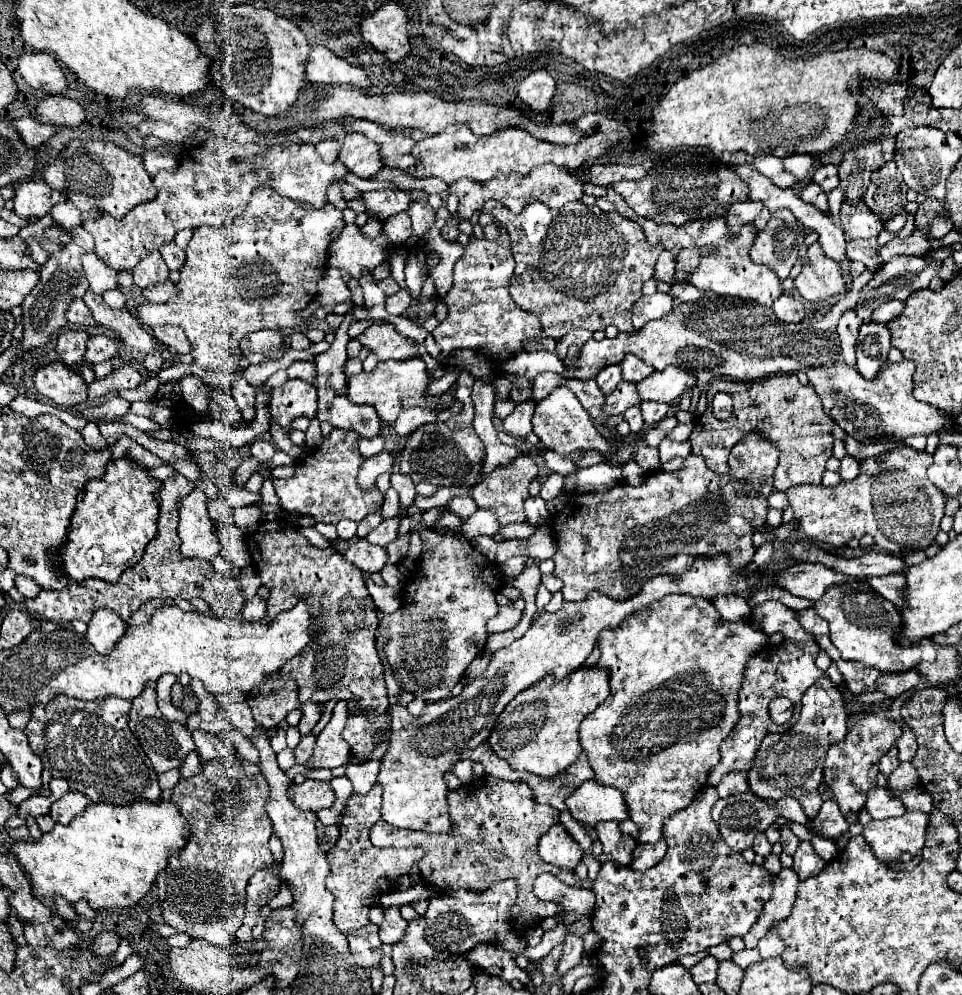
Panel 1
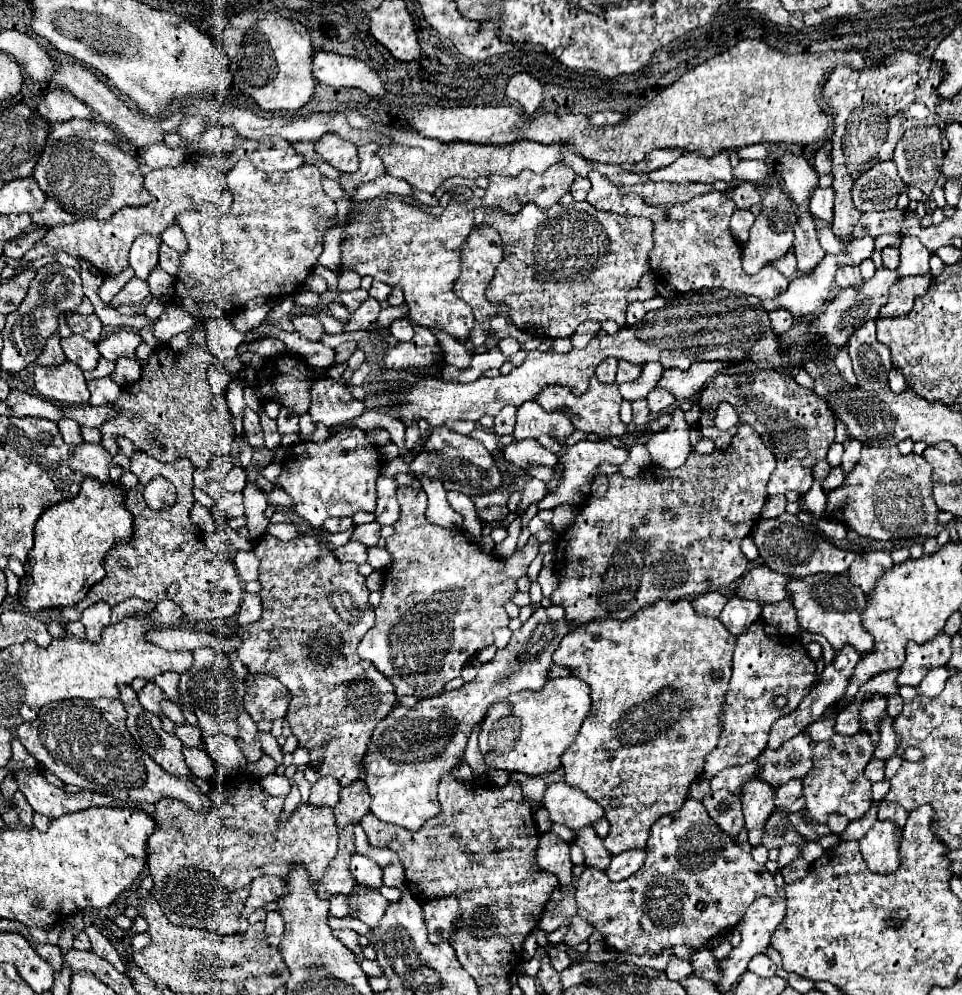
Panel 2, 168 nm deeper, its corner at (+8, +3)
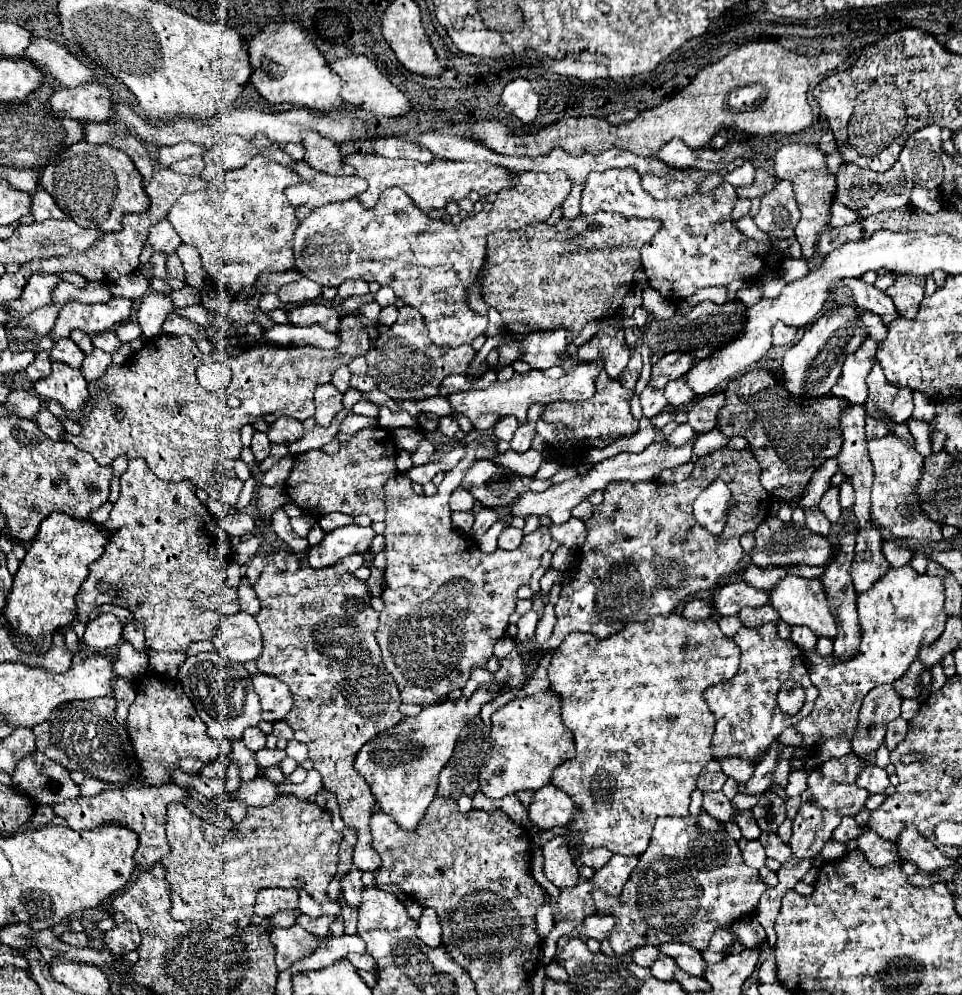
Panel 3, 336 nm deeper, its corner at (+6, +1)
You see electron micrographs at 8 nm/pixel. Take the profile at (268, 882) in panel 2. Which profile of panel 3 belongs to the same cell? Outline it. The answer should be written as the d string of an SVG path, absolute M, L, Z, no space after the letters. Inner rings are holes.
M265 888L257 894L255 914L257 916L271 916L277 910L295 910L297 908L297 890L283 890L283 888Z

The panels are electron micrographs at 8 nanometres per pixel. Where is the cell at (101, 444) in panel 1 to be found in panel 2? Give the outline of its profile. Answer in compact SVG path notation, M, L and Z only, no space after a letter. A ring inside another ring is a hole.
M63 418L63 420L57 422L57 426L59 426L63 442L67 442L67 444L79 444L79 442L83 442L83 438L79 434L79 424L75 420Z

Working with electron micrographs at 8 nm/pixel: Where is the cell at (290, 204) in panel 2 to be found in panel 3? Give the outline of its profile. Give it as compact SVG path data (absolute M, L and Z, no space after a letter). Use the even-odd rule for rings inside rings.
M255 156L243 168L223 174L207 190L181 196L167 220L185 244L199 250L213 284L237 296L253 288L263 272L295 270L291 240L299 220L297 208L285 198L285 190L297 182L303 182L303 178L291 168L275 164L265 156ZM213 258L221 258L221 262L213 266Z

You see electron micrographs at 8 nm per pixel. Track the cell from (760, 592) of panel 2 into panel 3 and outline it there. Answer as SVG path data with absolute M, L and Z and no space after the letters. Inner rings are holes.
M743 580L721 586L713 596L715 612L721 616L733 616L739 614L741 608L759 608L765 606L767 602L769 598L765 598L765 590L757 590Z

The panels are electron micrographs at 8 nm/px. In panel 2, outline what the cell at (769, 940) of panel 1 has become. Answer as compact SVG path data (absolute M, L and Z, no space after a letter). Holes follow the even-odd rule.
M759 954L759 956L755 956L753 960L751 960L751 964L749 964L749 970L753 972L753 974L757 974L757 976L775 976L775 970L777 970L777 966L775 966L775 962L767 956L767 954Z

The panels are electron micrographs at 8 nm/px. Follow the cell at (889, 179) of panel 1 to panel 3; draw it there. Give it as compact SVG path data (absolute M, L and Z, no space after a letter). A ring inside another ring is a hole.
M899 162L887 172L873 172L873 170L859 168L855 164L841 164L839 174L837 174L835 198L839 202L843 202L847 208L855 210L859 216L871 216L871 214L885 210L885 208L907 206L909 196L911 196L911 188L913 188L913 182L909 178L905 178Z

